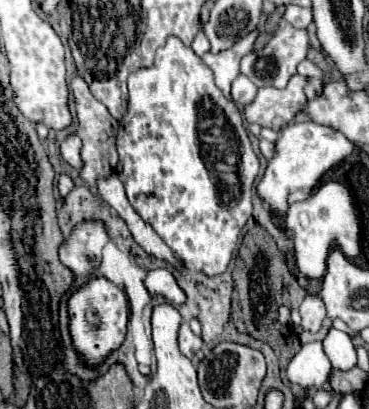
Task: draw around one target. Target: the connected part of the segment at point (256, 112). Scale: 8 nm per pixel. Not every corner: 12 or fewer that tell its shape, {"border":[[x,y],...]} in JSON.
{"border":[[307,76],[261,88],[247,122],[279,132],[305,108]]}

